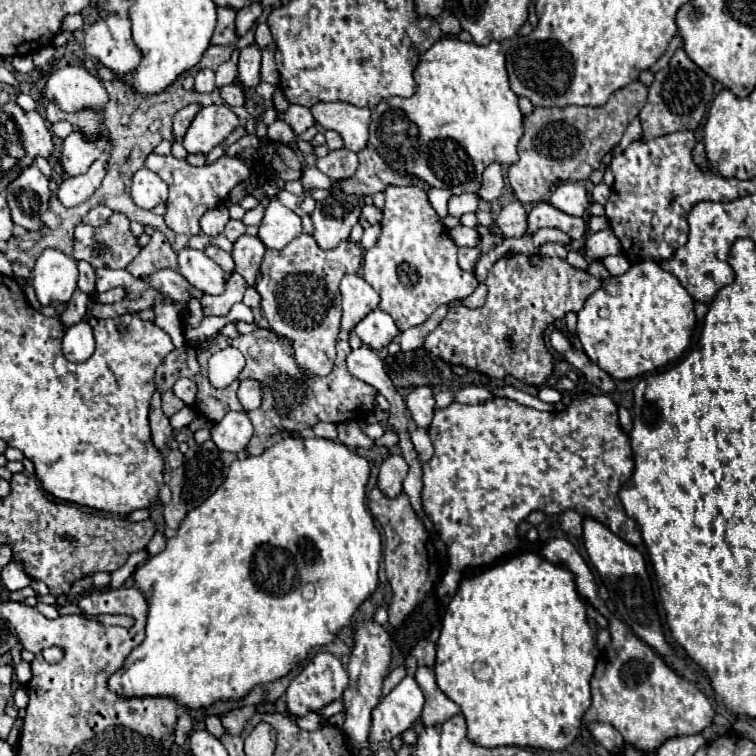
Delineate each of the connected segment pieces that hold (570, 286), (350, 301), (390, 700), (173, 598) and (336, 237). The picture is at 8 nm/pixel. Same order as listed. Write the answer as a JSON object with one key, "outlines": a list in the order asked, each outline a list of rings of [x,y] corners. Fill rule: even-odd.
{"outlines":[[[[515,254],[515,256],[501,258],[493,264],[487,276],[489,292],[487,292],[485,304],[475,310],[449,308],[449,314],[443,318],[443,322],[427,336],[425,348],[449,364],[461,364],[465,368],[477,370],[491,378],[513,376],[525,384],[541,386],[551,378],[553,362],[555,362],[553,352],[545,342],[545,332],[555,324],[555,320],[561,320],[567,312],[571,310],[579,312],[581,306],[585,304],[585,298],[589,298],[599,286],[601,286],[601,280],[593,278],[583,270],[569,266],[561,258],[547,258],[539,254],[535,256]]],[[[347,274],[341,280],[341,296],[343,296],[343,330],[353,330],[359,320],[363,320],[373,308],[379,304],[379,294],[359,276]]],[[[413,676],[403,678],[373,708],[371,742],[389,742],[409,730],[421,716],[425,696]]],[[[283,438],[267,448],[259,456],[247,456],[245,460],[235,460],[229,468],[225,482],[207,498],[201,506],[193,508],[181,522],[179,534],[167,540],[167,548],[151,556],[143,566],[135,570],[135,584],[147,600],[147,628],[145,640],[133,648],[123,666],[107,680],[111,692],[123,698],[145,698],[145,696],[165,696],[177,700],[181,706],[191,710],[207,708],[219,700],[241,700],[257,684],[267,684],[279,680],[291,672],[291,668],[303,662],[309,652],[317,646],[333,642],[337,632],[347,626],[357,612],[357,608],[377,590],[379,586],[379,562],[381,562],[381,536],[373,524],[373,516],[367,510],[367,480],[369,464],[365,458],[357,456],[347,446],[325,440],[325,438]],[[313,586],[313,596],[305,598],[303,588]]],[[[331,194],[325,200],[317,202],[311,218],[313,218],[313,238],[317,244],[327,248],[337,248],[343,240],[349,238],[351,228],[357,224],[361,216],[361,206],[357,196],[353,194]]]]}

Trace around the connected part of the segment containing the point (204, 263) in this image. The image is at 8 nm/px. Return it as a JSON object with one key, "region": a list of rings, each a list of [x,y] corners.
{"region":[[[183,248],[179,252],[179,272],[193,288],[205,294],[223,294],[225,290],[225,272],[201,250]]]}

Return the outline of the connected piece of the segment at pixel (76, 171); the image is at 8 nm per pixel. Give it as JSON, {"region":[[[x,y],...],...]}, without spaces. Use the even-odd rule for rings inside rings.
{"region":[[[73,132],[63,140],[61,148],[61,164],[63,164],[63,178],[73,178],[85,174],[85,170],[95,162],[103,152],[107,152],[109,138],[101,136],[95,142],[89,142],[81,132]]]}

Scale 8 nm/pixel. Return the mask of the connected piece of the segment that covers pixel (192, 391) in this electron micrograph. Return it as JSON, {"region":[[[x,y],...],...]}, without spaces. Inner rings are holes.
{"region":[[[179,378],[173,386],[173,394],[177,398],[181,398],[187,406],[193,406],[195,402],[195,394],[197,394],[197,384],[191,378]]]}

